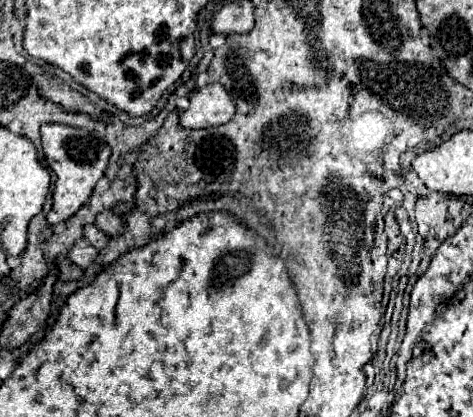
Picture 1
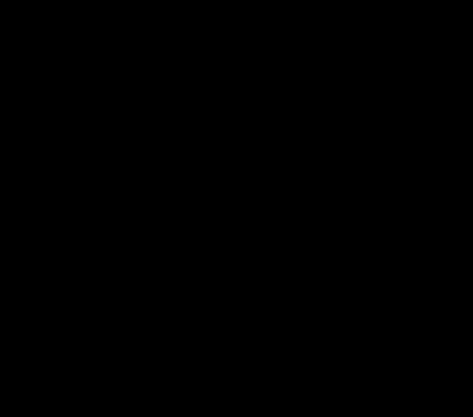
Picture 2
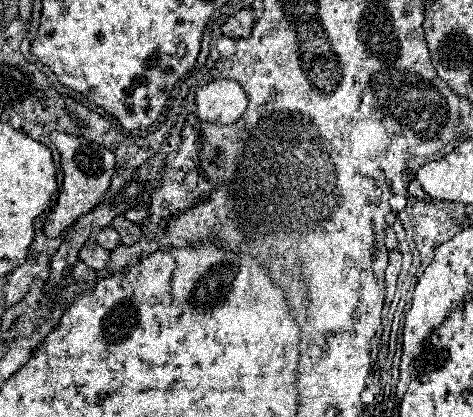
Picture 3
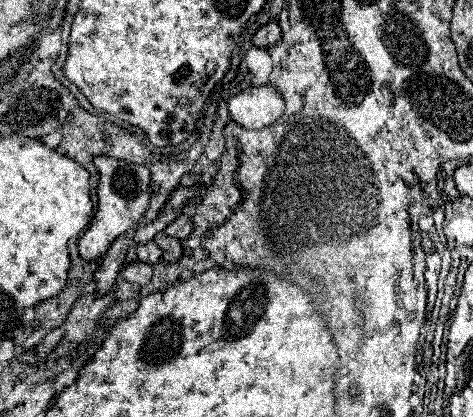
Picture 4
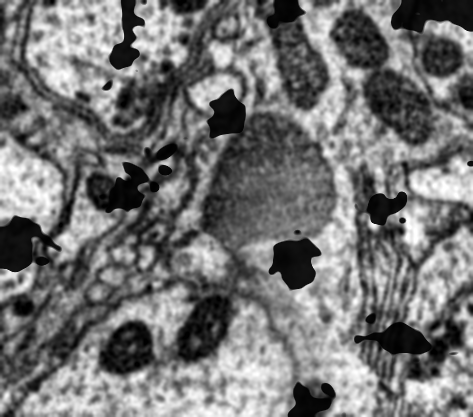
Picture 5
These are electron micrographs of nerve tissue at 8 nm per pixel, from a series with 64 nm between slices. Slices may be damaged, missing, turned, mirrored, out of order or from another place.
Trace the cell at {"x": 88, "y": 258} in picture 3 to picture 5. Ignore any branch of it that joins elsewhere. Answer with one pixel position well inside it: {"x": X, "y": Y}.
{"x": 114, "y": 276}

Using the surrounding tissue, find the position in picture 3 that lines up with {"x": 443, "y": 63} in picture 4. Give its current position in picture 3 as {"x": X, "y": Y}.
{"x": 415, "y": 64}

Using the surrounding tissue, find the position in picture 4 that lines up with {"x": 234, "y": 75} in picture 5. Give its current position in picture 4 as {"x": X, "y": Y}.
{"x": 279, "y": 84}

